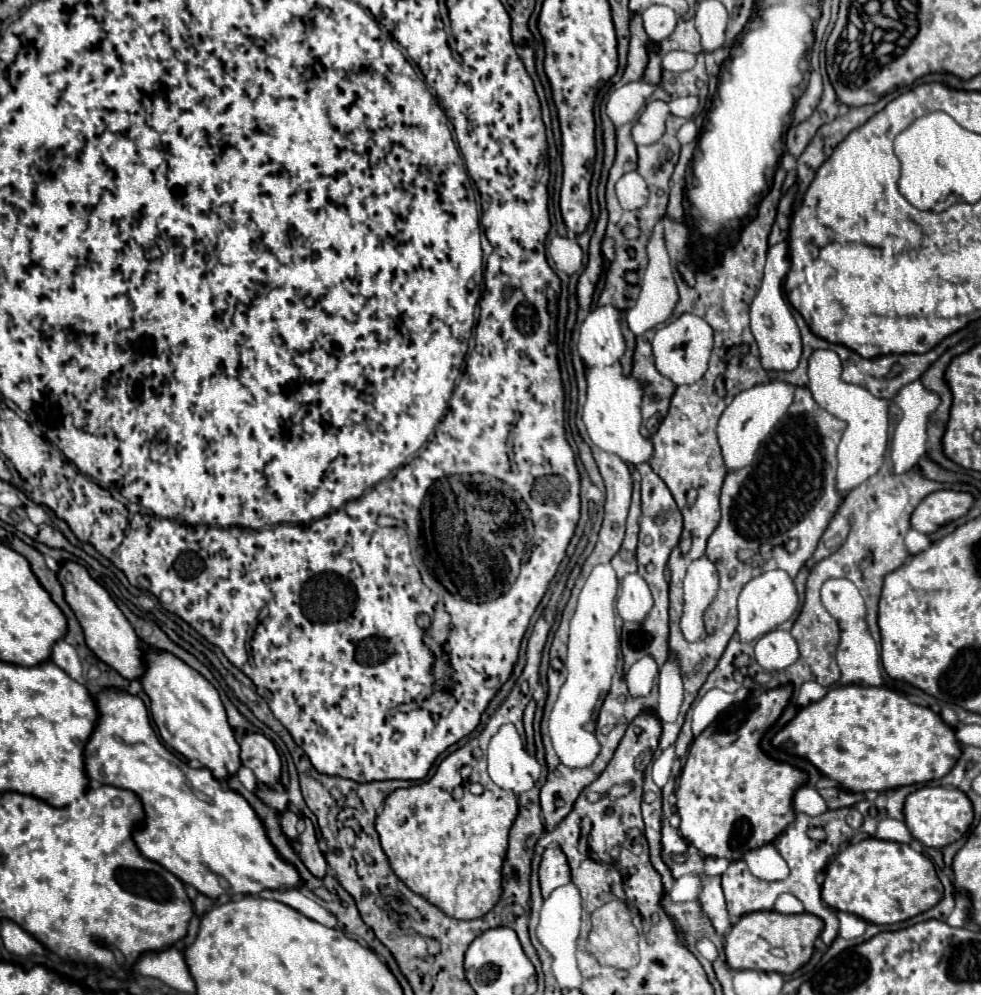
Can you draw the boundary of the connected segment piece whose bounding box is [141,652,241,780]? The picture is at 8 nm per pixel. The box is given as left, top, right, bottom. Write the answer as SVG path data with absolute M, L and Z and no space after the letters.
M169 652L145 654L145 662L147 662L147 672L141 678L141 684L143 684L145 694L151 698L151 714L159 728L161 738L173 750L177 750L181 756L185 756L187 760L199 760L201 766L211 770L215 780L229 780L231 776L235 776L241 768L239 744L235 740L233 728L227 722L227 712L223 708L223 702L221 702L217 690L199 672L195 672L193 668L189 668L185 662L181 662L179 658L175 658Z

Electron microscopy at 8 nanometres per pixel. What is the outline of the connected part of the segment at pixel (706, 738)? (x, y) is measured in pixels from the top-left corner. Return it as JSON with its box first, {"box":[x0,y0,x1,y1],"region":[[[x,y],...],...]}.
{"box":[675,686,807,860],"region":[[[791,686],[765,690],[761,694],[749,694],[743,702],[735,702],[725,712],[721,712],[693,740],[675,790],[677,796],[675,808],[681,818],[679,824],[681,836],[691,846],[695,846],[703,856],[741,860],[747,850],[755,850],[767,842],[773,842],[793,822],[795,812],[791,800],[795,790],[805,784],[807,774],[789,764],[781,764],[767,758],[759,748],[759,740],[763,738],[765,730],[779,718],[781,710],[787,706],[789,696],[791,696]]]}

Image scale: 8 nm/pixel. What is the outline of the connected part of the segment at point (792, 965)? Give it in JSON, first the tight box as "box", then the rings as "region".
{"box":[723,912,823,974],"region":[[[749,912],[741,916],[737,924],[733,924],[731,932],[725,938],[723,954],[725,962],[731,970],[761,970],[761,972],[777,972],[777,974],[793,974],[801,968],[815,950],[815,940],[823,922],[813,914],[779,914],[779,912]]]}

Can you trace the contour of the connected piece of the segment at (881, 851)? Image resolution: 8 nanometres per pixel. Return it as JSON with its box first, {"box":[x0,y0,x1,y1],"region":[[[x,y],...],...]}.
{"box":[821,838,943,924],"region":[[[879,838],[845,844],[843,850],[829,860],[825,882],[821,886],[821,898],[829,908],[855,914],[869,924],[895,924],[909,920],[933,908],[941,896],[943,886],[933,864],[923,854],[915,852],[909,844]]]}

